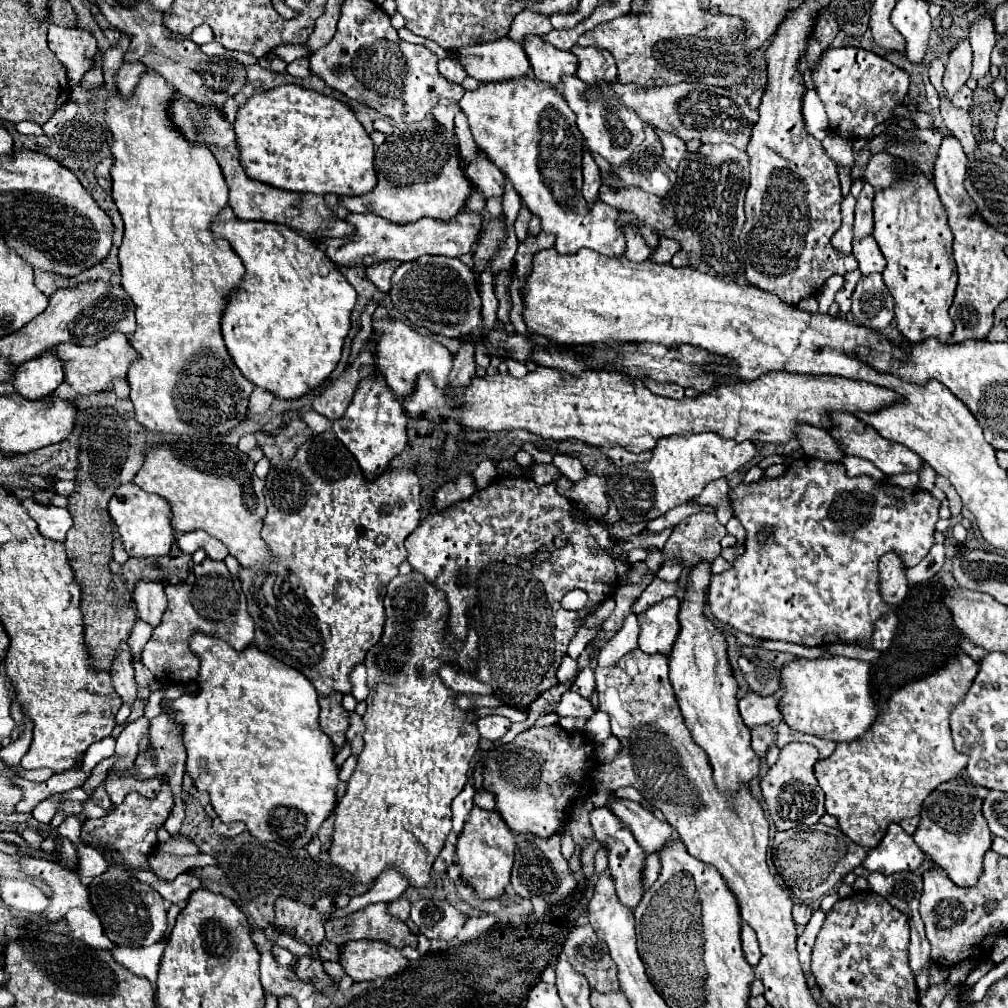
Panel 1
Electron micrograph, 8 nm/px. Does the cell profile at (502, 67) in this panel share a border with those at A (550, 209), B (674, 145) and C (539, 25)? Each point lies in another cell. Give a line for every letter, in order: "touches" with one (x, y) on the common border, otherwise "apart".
A: touches (505, 80)
B: apart
C: touches (514, 40)

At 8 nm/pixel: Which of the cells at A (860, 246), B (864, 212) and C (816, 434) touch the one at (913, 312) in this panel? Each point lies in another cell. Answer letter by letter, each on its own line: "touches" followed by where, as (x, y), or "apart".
A: touches (881, 251)
B: touches (872, 212)
C: apart

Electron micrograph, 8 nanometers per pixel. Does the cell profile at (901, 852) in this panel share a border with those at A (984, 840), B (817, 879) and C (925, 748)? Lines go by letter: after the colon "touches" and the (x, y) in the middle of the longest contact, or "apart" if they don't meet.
A: touches (917, 845)
B: touches (864, 858)
C: touches (883, 835)

